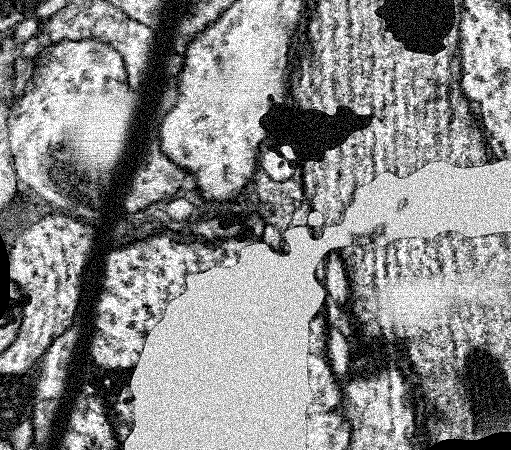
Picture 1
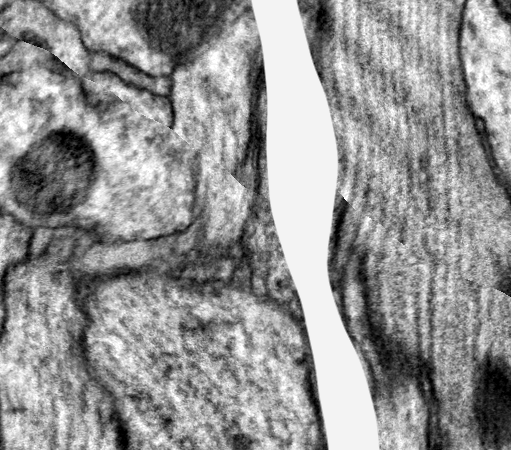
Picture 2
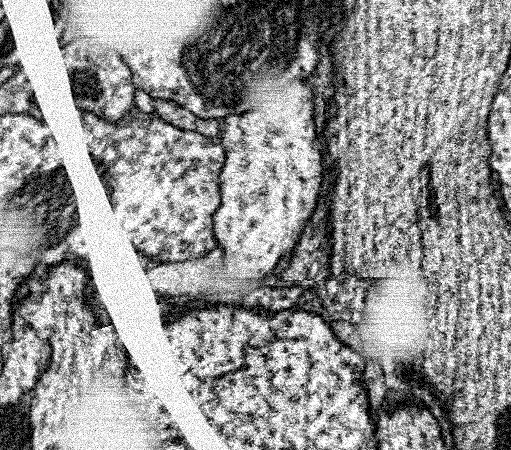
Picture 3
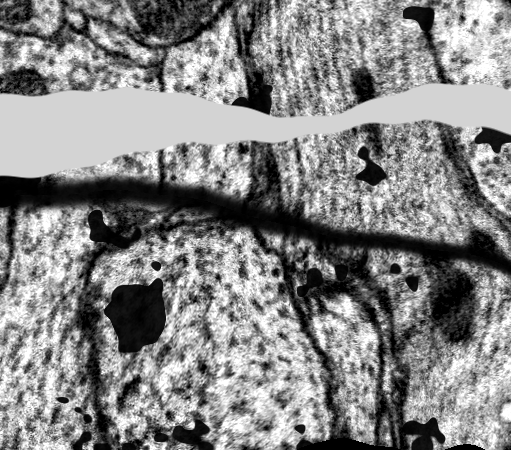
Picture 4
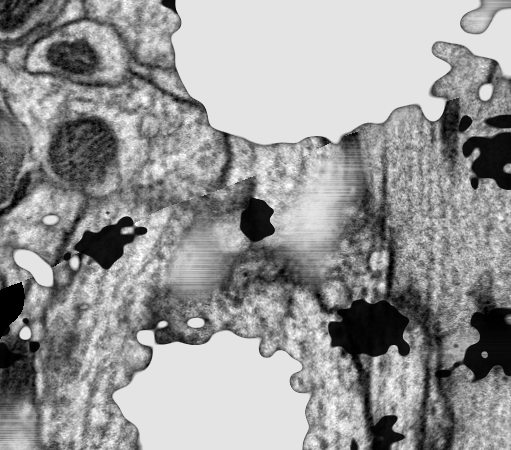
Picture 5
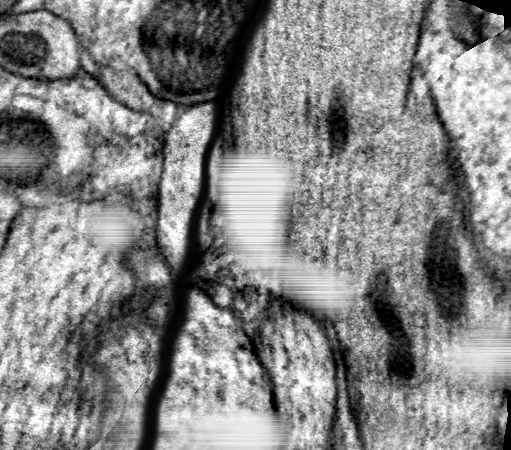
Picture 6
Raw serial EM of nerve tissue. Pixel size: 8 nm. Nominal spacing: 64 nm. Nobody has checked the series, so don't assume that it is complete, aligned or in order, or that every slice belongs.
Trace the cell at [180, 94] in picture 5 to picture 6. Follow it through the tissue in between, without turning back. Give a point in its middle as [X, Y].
[122, 83]

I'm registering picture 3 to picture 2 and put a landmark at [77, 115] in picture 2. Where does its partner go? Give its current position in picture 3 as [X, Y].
[96, 142]

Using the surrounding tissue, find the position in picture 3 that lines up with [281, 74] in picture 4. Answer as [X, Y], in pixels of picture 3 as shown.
[356, 154]

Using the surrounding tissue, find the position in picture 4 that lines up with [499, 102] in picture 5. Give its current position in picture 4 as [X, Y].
[414, 55]

